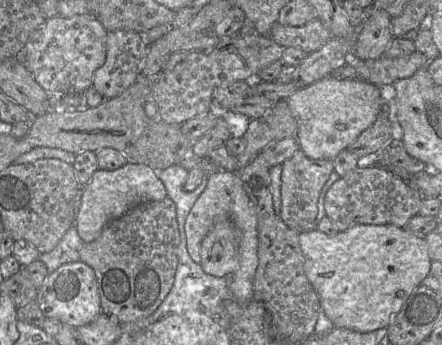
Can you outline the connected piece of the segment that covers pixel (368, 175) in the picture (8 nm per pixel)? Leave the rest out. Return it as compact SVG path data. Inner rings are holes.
M359 167L340 177L329 188L324 198L324 211L338 232L361 224L392 224L403 228L418 214L423 198L418 190L384 167Z

